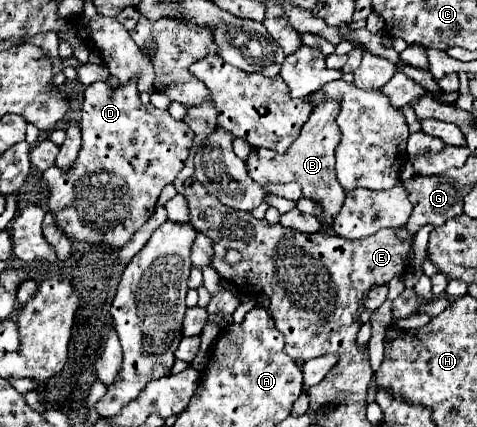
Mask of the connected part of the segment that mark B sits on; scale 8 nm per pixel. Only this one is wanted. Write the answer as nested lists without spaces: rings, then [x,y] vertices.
[[[328,99],[314,109],[302,133],[298,135],[298,139],[292,143],[292,147],[286,153],[280,155],[270,149],[252,149],[246,159],[248,175],[262,187],[266,183],[290,183],[290,181],[300,183],[304,197],[310,197],[322,203],[324,217],[328,223],[332,223],[334,215],[340,211],[340,205],[346,197],[346,191],[338,183],[336,171],[334,171],[334,149],[340,143],[340,129],[336,125],[338,113],[340,113],[338,101]]]

